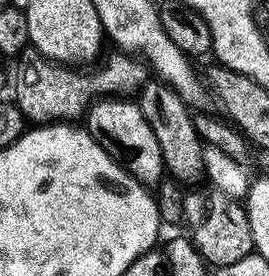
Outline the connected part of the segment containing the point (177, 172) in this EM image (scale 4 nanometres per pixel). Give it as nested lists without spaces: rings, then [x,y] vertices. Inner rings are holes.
[[[158,80],[147,81],[147,83],[139,89],[137,101],[141,112],[145,112],[145,120],[149,120],[152,136],[157,140],[157,144],[161,144],[163,170],[180,184],[203,182],[205,178],[203,168],[203,150],[205,143],[199,138],[199,133],[195,127],[195,114],[189,103],[184,100],[168,82],[160,82]]]

